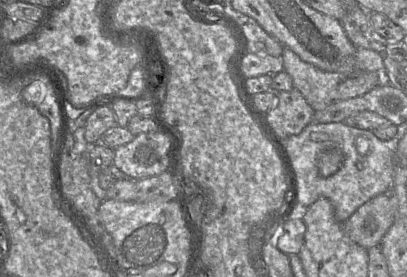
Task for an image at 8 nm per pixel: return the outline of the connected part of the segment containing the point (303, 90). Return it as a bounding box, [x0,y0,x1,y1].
[282,47,344,111]

